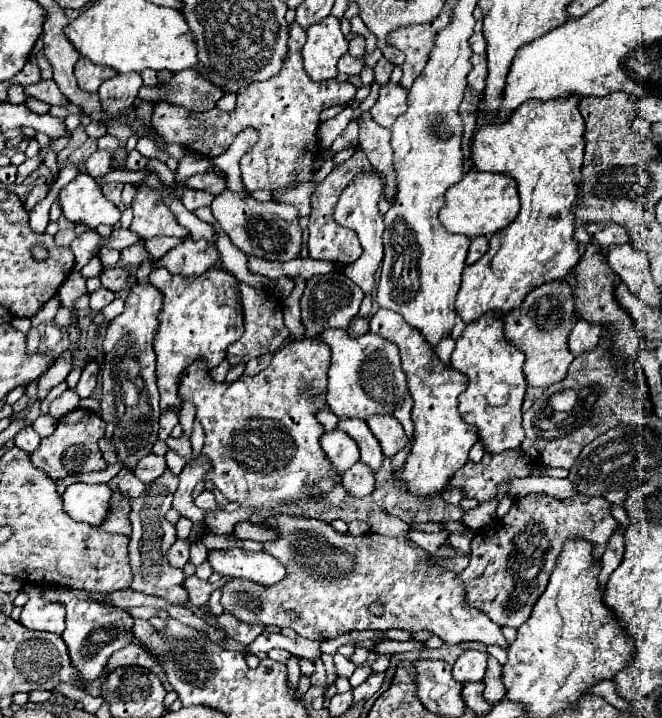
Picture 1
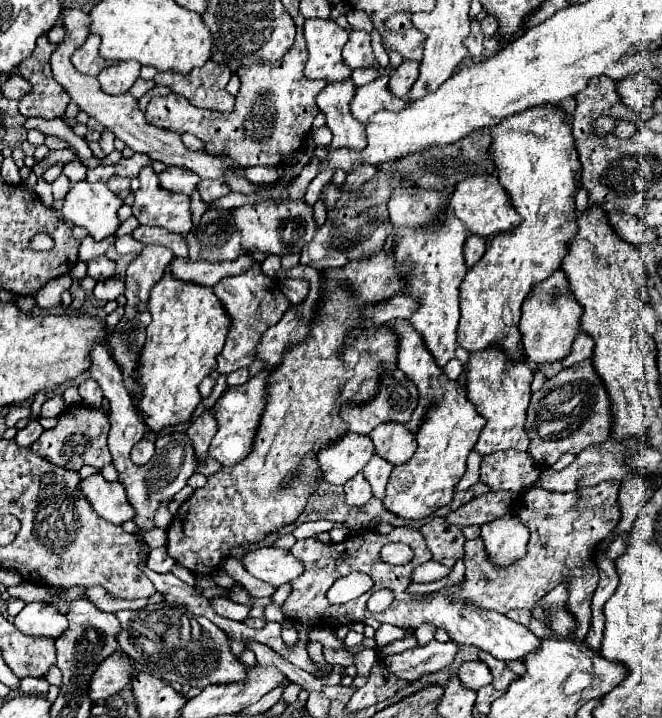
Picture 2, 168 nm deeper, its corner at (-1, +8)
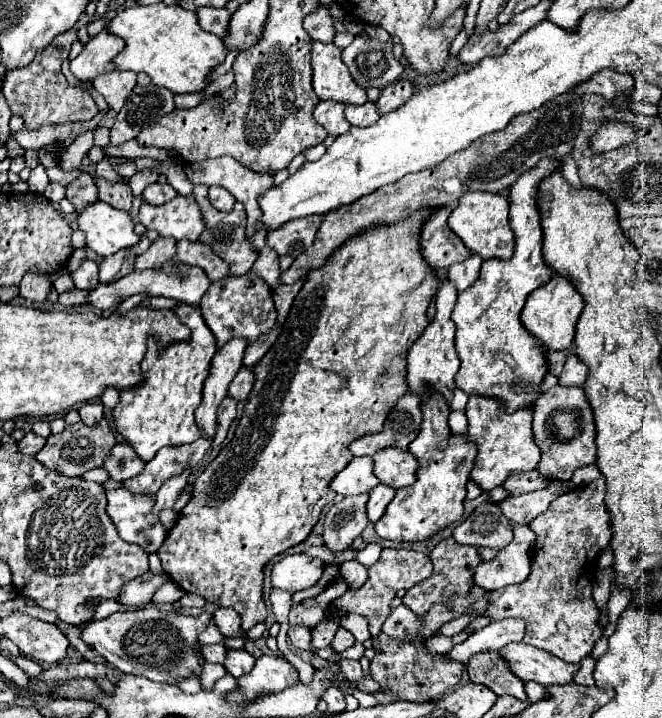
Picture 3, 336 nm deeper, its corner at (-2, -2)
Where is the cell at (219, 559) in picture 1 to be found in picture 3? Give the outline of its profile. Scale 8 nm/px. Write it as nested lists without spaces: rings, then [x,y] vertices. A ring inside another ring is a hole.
[[[306,554],[284,556],[272,566],[270,578],[272,586],[288,592],[300,592],[314,586],[322,576],[324,564],[320,558],[310,558]]]

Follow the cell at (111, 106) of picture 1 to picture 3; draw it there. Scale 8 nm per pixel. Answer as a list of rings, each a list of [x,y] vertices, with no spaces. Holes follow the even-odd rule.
[[[112,70],[112,72],[106,72],[102,76],[98,76],[94,82],[94,88],[106,98],[108,106],[118,112],[128,94],[132,92],[132,88],[136,86],[136,74],[134,72],[122,72],[122,70]]]

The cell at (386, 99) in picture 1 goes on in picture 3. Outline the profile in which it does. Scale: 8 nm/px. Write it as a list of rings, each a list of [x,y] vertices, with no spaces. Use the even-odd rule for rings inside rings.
[[[366,102],[360,106],[350,104],[350,106],[346,106],[344,114],[352,126],[370,126],[370,124],[378,122],[378,118],[380,118],[380,112],[374,102]]]

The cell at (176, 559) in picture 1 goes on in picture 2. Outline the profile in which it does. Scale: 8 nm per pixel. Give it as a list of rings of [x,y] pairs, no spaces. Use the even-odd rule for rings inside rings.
[[[165,546],[151,550],[151,552],[149,552],[149,558],[147,558],[147,562],[145,562],[145,566],[147,566],[149,570],[159,572],[159,574],[167,574],[167,572],[171,572],[173,564],[175,564],[175,560],[169,558]]]

